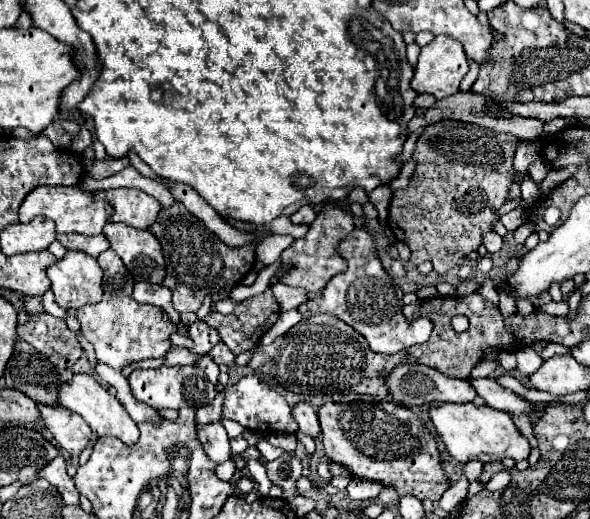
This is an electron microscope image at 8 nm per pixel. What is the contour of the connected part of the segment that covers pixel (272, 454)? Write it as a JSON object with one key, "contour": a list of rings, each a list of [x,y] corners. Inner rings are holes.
{"contour":[[[262,438],[262,440],[258,442],[258,450],[262,452],[262,456],[264,456],[266,460],[274,460],[274,458],[278,458],[278,456],[284,456],[284,454],[286,454],[282,448],[276,448],[276,446],[268,444],[268,440],[266,440],[266,438]]]}

